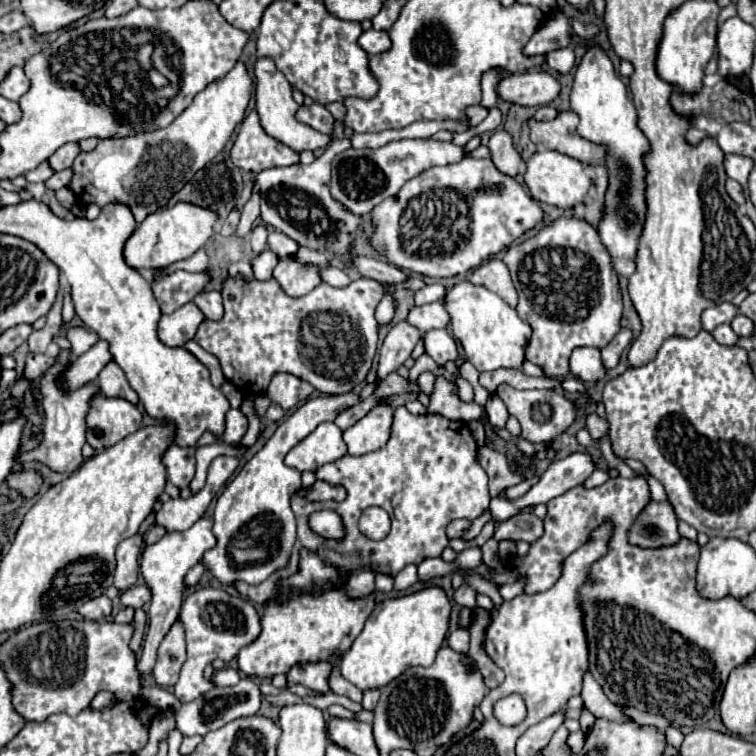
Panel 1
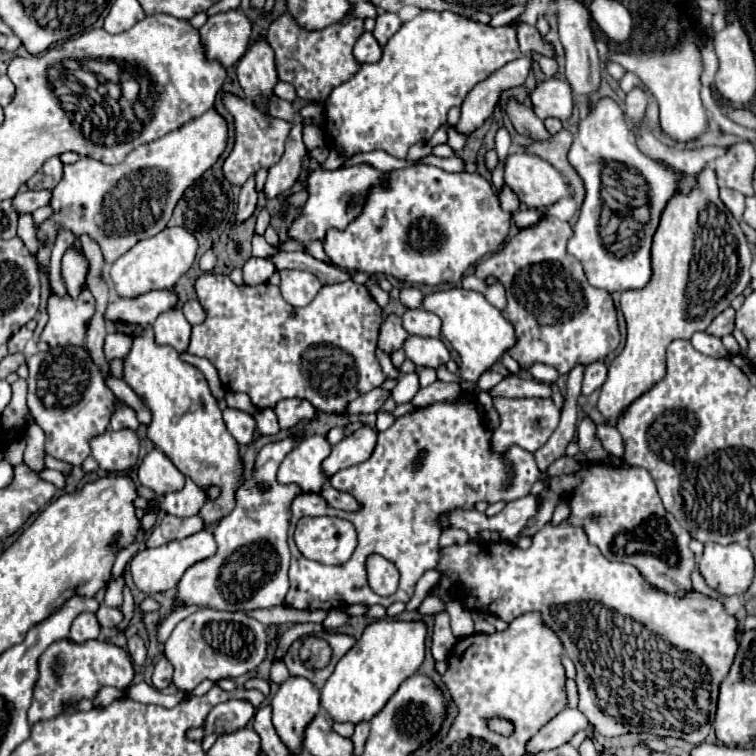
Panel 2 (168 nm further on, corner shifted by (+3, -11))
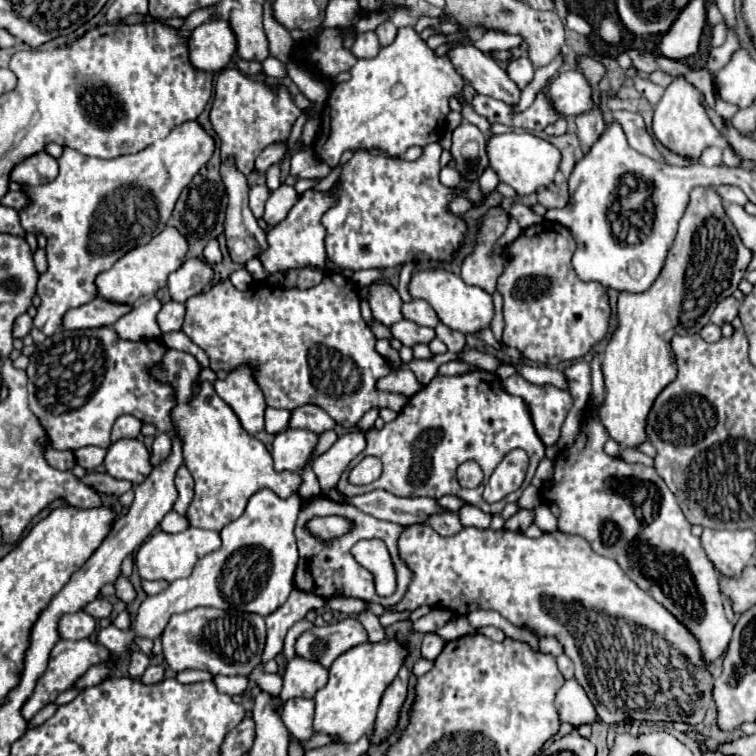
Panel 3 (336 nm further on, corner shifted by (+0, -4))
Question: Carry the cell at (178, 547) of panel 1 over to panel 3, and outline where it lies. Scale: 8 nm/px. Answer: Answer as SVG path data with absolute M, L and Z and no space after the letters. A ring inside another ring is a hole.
M189 526L187 530L183 530L179 534L157 532L157 534L153 534L151 538L147 538L141 544L141 548L137 550L137 556L135 556L135 564L137 564L139 576L143 580L167 580L167 582L173 582L177 578L189 576L193 564L201 556L217 550L219 546L221 546L221 538L219 538L219 532L215 532L215 530L203 530L203 528Z

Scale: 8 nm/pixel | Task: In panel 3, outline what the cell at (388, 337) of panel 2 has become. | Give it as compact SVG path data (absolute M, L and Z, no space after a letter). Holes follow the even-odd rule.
M385 280L373 282L369 304L373 310L373 318L385 326L393 326L399 320L403 320L403 314L401 314L403 302L401 302L397 290L391 288L389 284L385 284Z

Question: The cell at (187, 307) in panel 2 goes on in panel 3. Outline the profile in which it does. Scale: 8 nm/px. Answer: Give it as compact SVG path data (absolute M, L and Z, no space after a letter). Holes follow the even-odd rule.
M195 258L185 260L183 266L169 276L167 286L171 298L175 302L185 304L191 296L199 294L211 282L211 276L213 276L213 268L203 260L195 260Z

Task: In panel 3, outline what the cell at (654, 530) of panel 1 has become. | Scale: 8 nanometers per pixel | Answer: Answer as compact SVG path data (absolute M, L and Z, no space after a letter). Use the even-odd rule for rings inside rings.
M589 404L581 434L573 448L557 456L555 474L543 486L543 498L559 506L561 532L579 534L595 552L613 558L639 588L649 592L669 612L675 612L699 636L703 656L713 662L733 634L733 624L723 614L717 570L703 552L701 540L691 534L691 524L655 468L627 464L603 452L609 434L597 412L599 408Z

